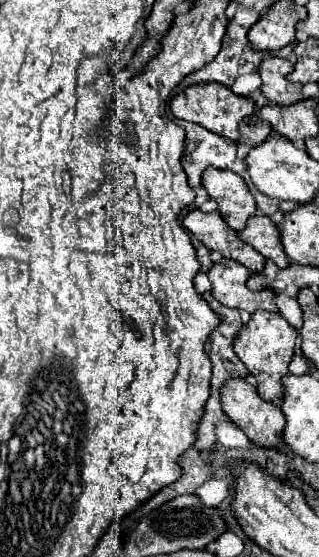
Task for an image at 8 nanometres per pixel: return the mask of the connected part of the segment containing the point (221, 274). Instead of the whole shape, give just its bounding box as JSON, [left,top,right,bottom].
[208,258,278,314]

